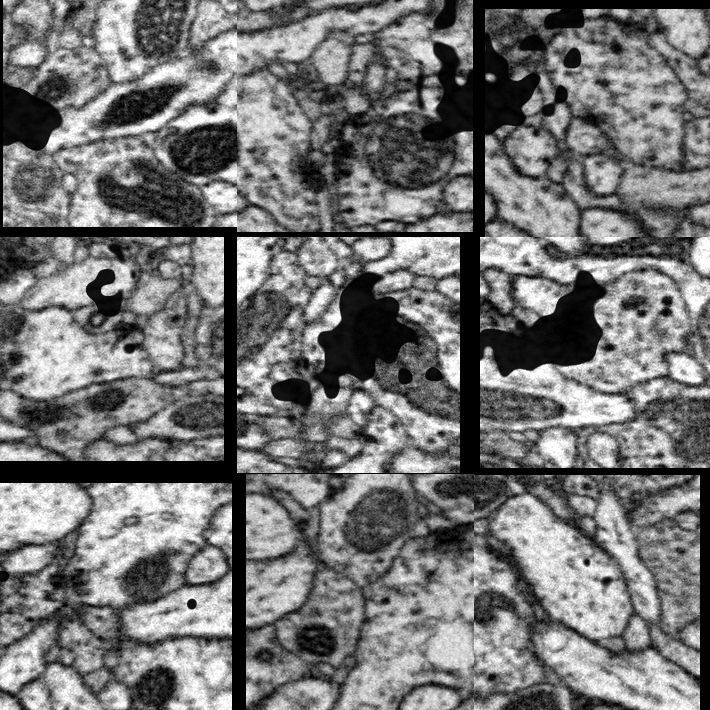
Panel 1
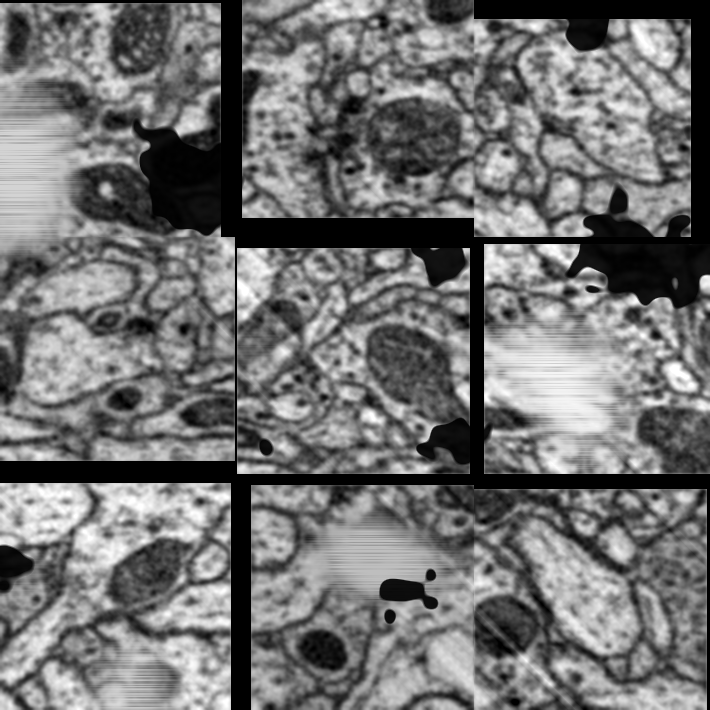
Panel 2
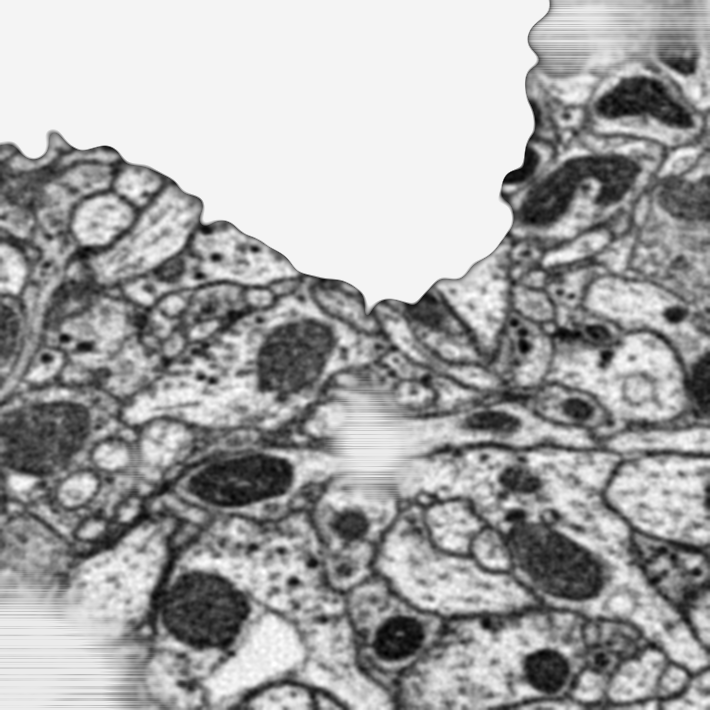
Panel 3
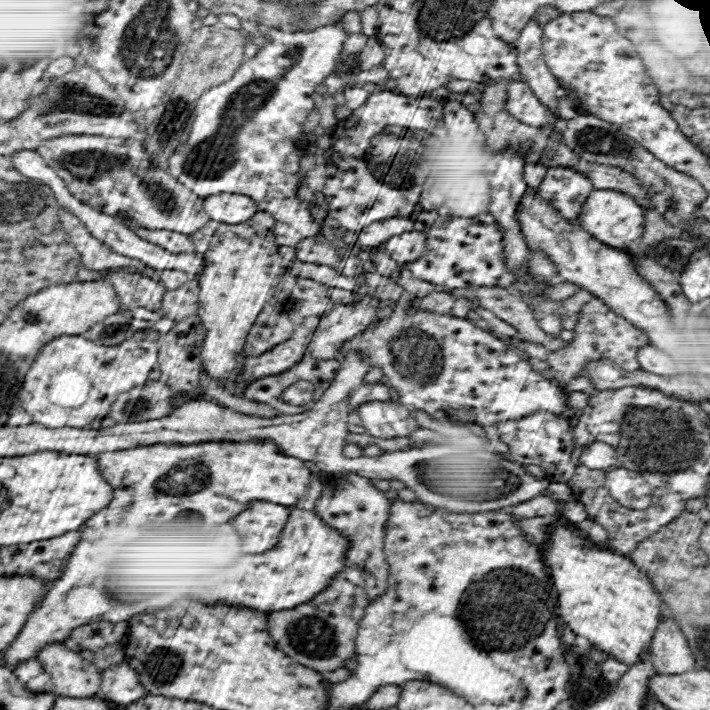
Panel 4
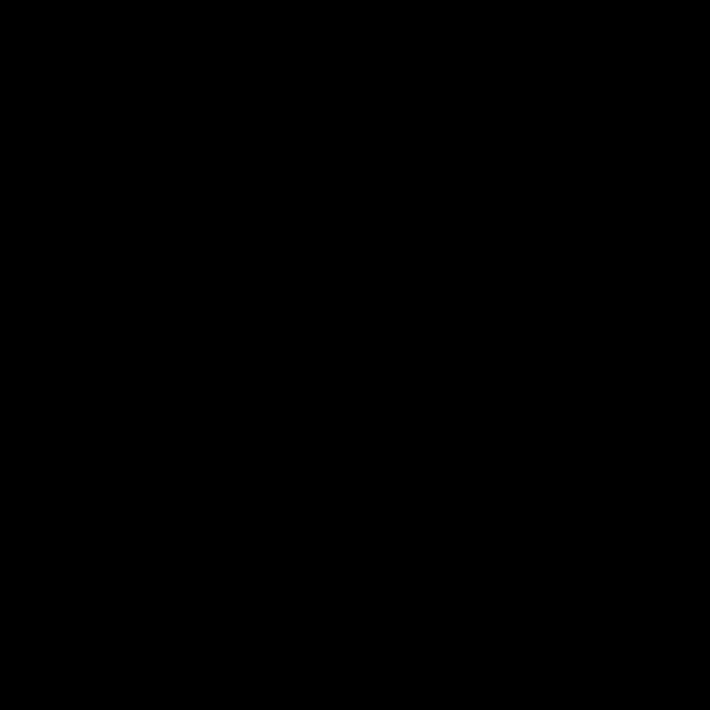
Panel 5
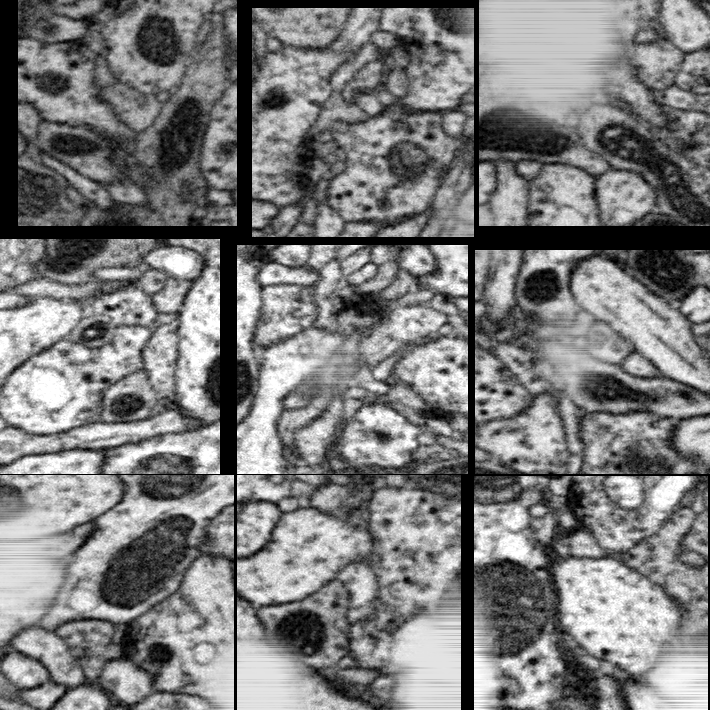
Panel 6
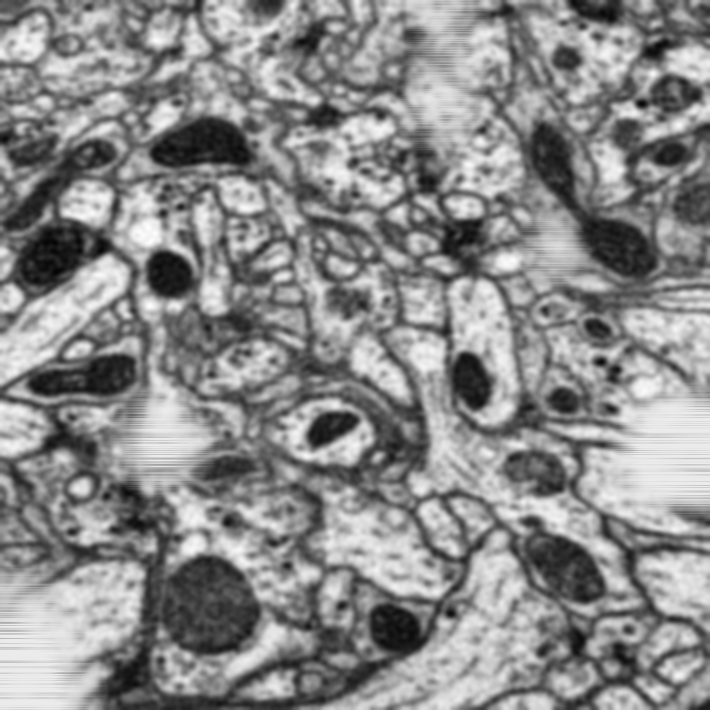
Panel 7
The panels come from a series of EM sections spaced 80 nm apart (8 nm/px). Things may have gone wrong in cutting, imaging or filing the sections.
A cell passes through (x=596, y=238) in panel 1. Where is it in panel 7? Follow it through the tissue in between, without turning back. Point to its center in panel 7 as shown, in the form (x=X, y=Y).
(x=88, y=201)

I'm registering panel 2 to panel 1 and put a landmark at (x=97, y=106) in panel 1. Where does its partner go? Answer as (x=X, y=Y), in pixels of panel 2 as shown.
(x=79, y=118)

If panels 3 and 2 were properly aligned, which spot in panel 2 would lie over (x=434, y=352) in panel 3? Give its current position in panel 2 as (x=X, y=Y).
(x=271, y=363)

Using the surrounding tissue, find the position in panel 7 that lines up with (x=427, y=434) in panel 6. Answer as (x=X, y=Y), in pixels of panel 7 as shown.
(x=276, y=426)

